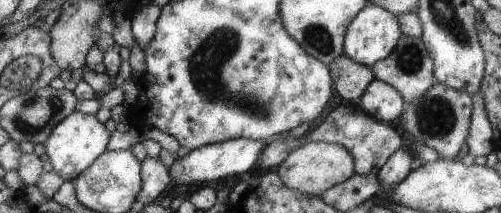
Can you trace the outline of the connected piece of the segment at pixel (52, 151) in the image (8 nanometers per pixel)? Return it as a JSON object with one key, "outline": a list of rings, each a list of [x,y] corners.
{"outline":[[[76,111],[62,119],[52,129],[49,139],[45,142],[46,154],[49,157],[50,169],[66,182],[73,182],[108,150],[113,133],[108,131],[104,123],[98,121],[96,115],[86,115]]]}

